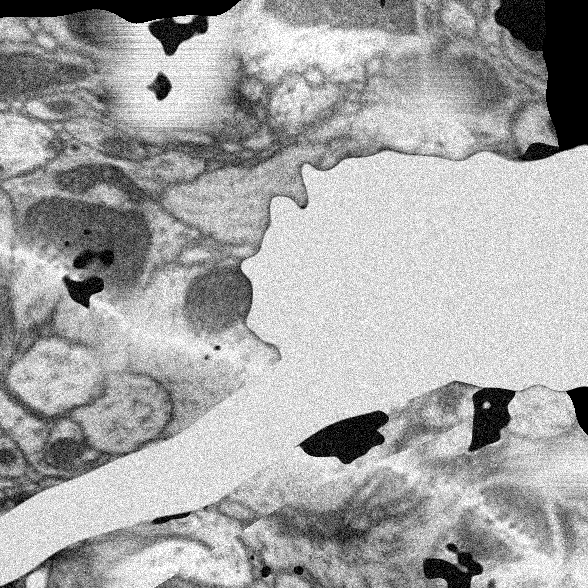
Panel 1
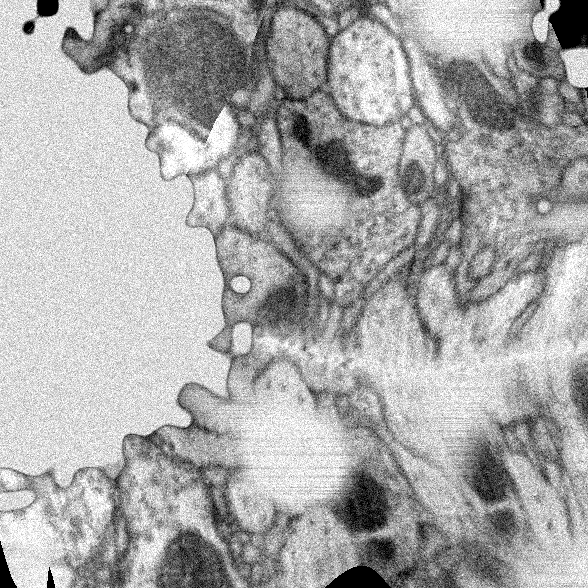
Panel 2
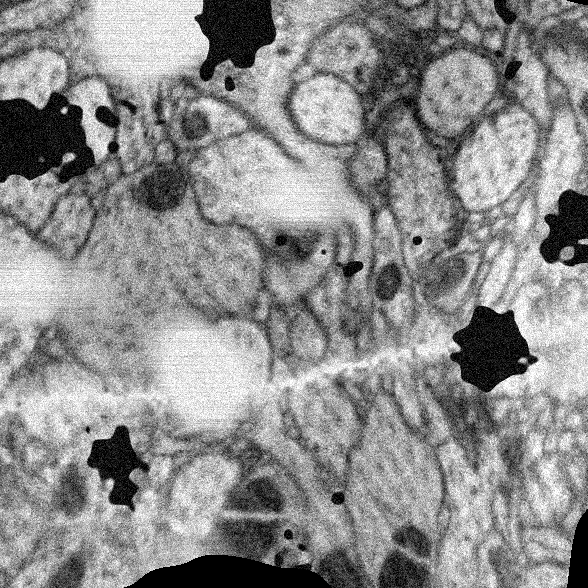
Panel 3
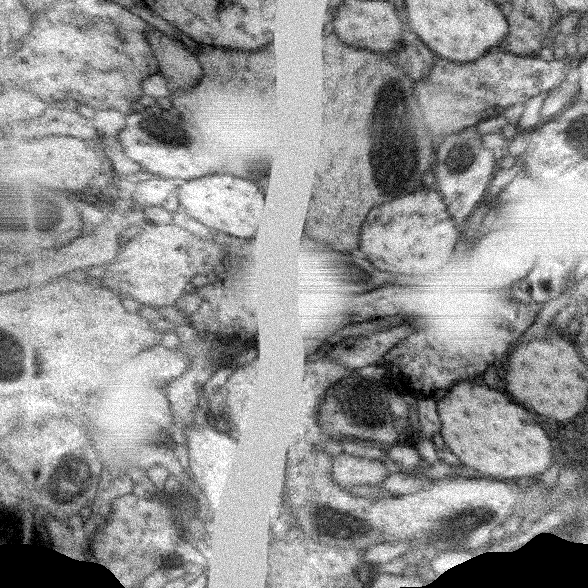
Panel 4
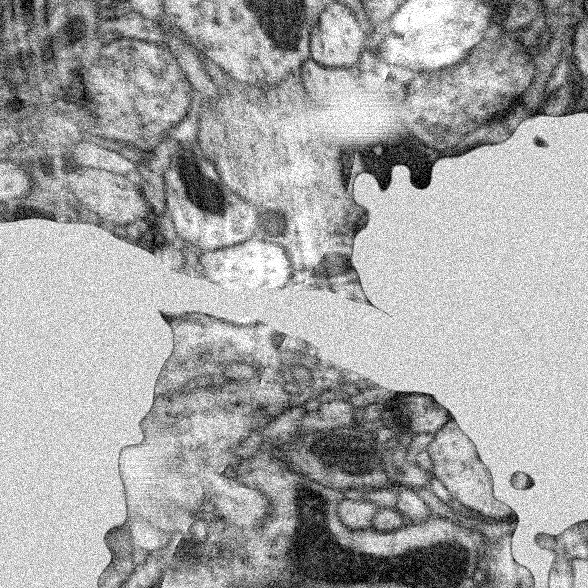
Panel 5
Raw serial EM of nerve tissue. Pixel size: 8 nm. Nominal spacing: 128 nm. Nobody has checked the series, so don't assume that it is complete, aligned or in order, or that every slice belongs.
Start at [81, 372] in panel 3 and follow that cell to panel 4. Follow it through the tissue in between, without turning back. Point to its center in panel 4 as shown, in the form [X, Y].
[182, 70]

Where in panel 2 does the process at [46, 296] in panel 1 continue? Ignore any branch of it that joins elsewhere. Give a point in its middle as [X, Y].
[269, 136]

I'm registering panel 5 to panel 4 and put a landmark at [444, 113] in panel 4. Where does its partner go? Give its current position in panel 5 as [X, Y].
[437, 126]

